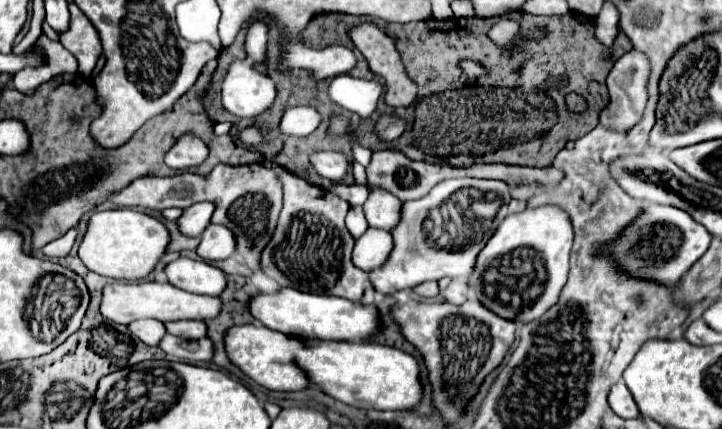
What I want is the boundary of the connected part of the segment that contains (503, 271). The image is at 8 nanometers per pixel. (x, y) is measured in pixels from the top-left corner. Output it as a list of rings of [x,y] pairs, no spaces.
[[[557,206],[509,214],[477,256],[469,290],[493,314],[513,322],[533,322],[557,304],[567,282],[573,226]]]

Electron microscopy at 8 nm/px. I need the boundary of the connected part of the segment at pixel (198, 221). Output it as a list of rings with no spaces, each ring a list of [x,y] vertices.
[[[201,202],[201,204],[193,204],[189,208],[183,210],[183,214],[177,220],[179,232],[183,236],[201,236],[203,230],[209,226],[211,214],[213,214],[215,206],[211,206],[209,202]]]

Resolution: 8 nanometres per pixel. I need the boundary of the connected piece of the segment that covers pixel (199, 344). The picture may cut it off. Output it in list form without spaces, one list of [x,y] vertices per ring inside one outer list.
[[[165,334],[159,342],[159,348],[165,354],[171,354],[183,362],[207,362],[211,360],[211,340],[199,338],[199,340],[185,340],[171,334]]]

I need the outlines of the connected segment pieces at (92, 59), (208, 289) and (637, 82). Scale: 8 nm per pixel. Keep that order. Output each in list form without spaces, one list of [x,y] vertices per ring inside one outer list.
[[[69,4],[69,12],[71,22],[69,28],[59,34],[59,42],[79,60],[79,74],[89,78],[101,56],[101,40],[77,4]]]
[[[173,260],[165,266],[165,276],[175,288],[193,294],[219,296],[225,286],[225,274],[203,260]]]
[[[637,50],[627,52],[625,56],[621,56],[609,76],[607,76],[607,88],[609,88],[609,96],[611,102],[607,106],[607,110],[603,110],[601,114],[601,124],[603,126],[615,126],[615,130],[629,130],[631,126],[635,126],[635,122],[639,122],[641,114],[643,114],[643,106],[647,102],[647,58],[643,58],[643,54],[639,54]]]

